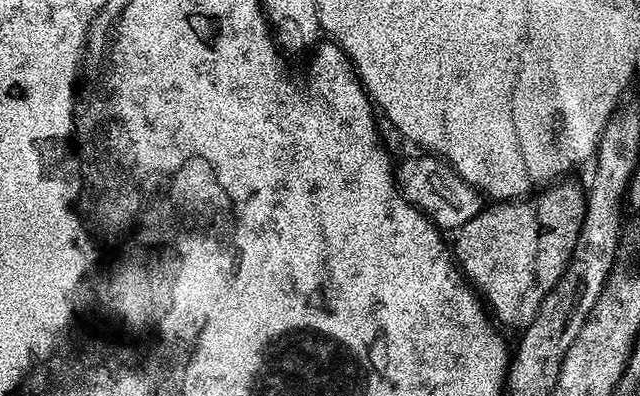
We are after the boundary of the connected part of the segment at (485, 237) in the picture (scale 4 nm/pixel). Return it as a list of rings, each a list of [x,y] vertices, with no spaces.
[[[571,180],[552,183],[530,197],[488,204],[454,234],[457,264],[500,326],[526,329],[573,255],[585,219],[587,195],[582,184]]]

